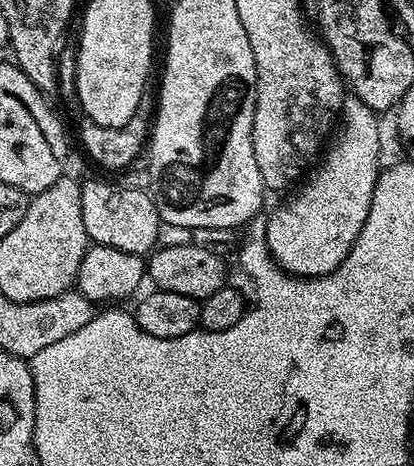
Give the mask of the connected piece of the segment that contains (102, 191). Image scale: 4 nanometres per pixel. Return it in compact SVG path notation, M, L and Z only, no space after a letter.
M90 179L82 183L84 229L91 244L120 249L124 253L145 256L155 250L160 220L151 192L137 191L134 187L121 187L106 179Z

